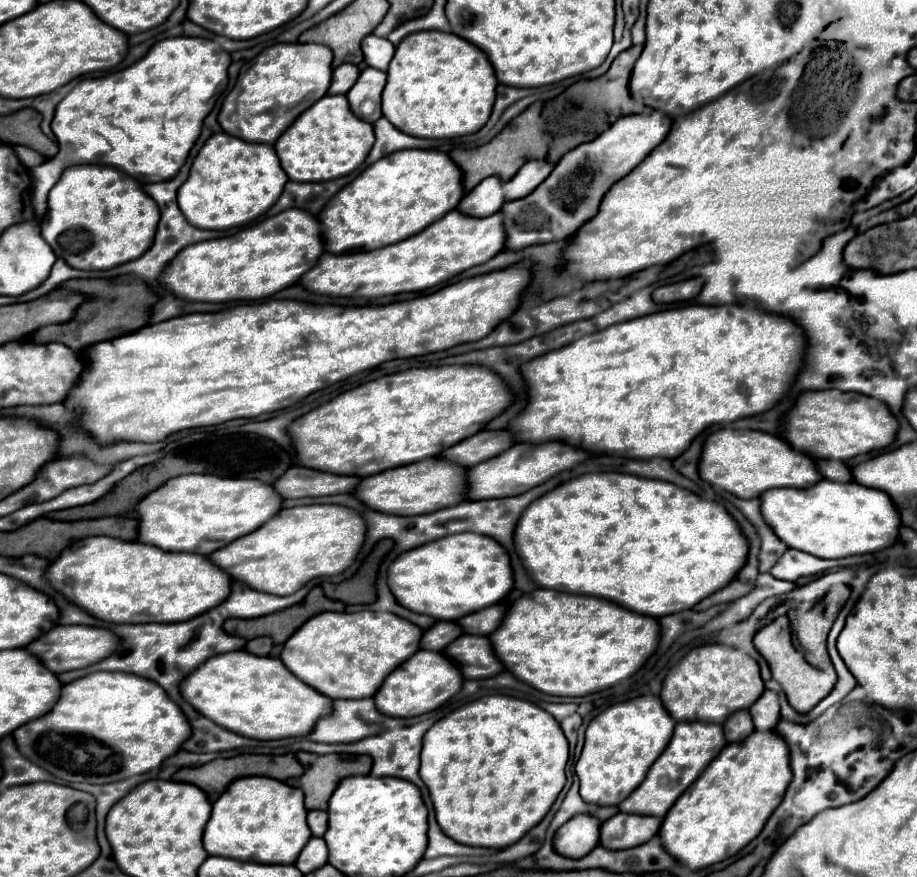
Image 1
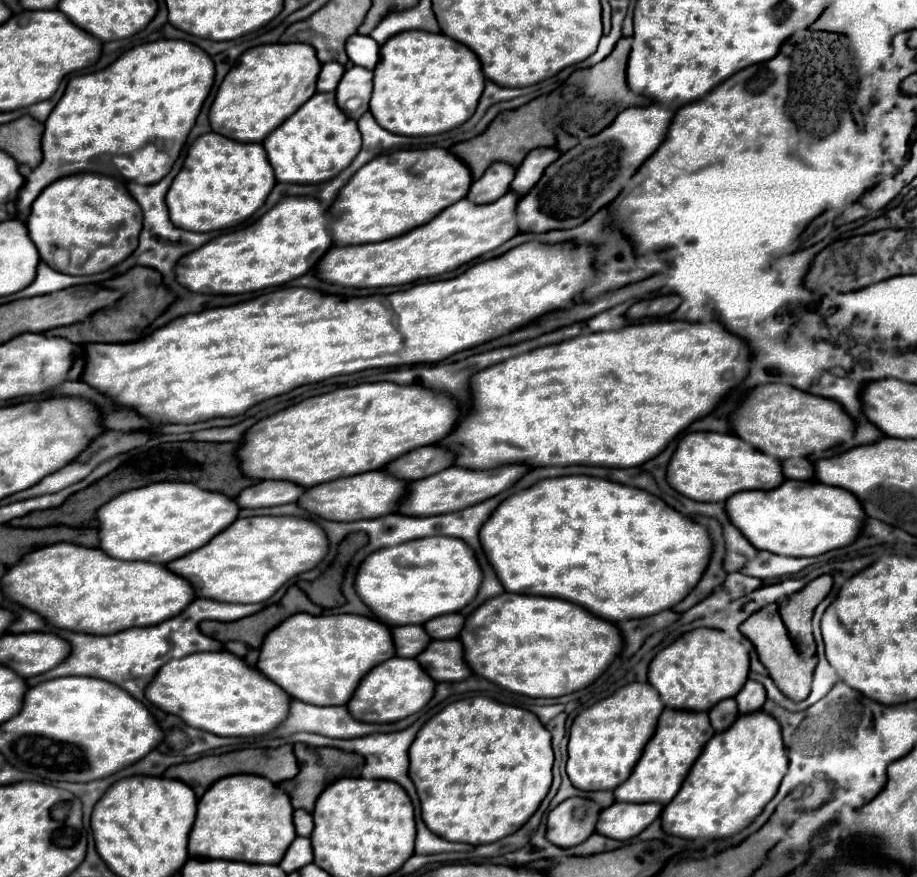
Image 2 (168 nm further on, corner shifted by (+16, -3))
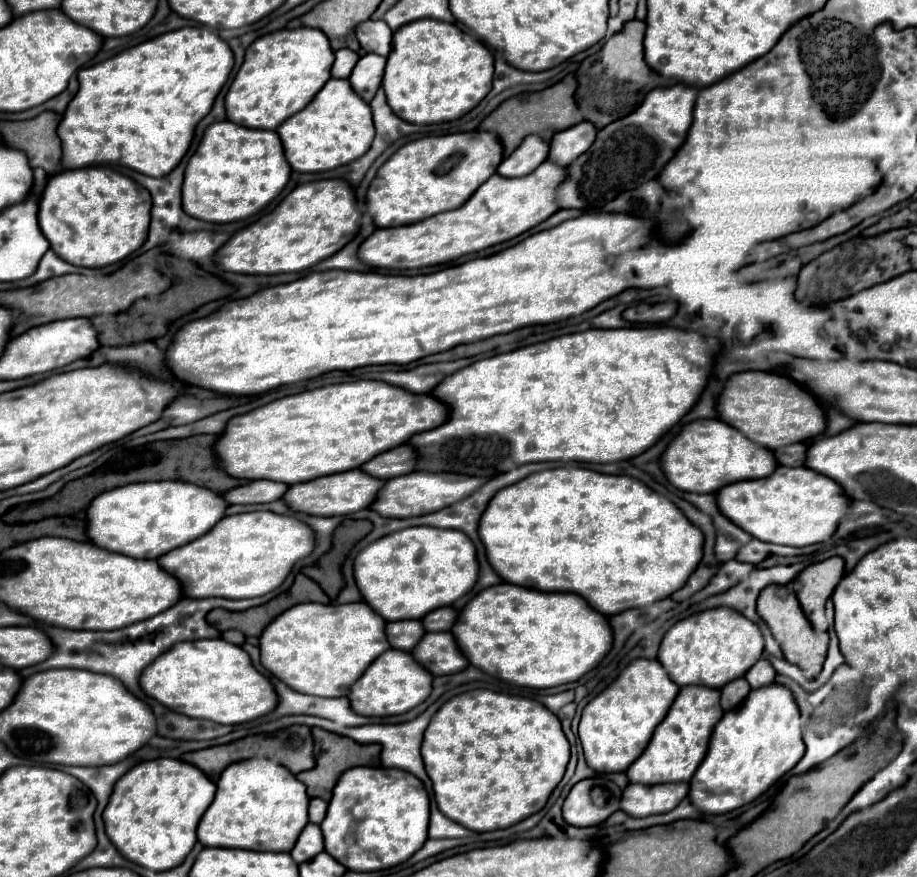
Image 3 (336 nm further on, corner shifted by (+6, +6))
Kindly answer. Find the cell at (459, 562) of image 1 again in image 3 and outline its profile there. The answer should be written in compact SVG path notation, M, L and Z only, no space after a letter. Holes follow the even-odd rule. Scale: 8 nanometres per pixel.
M416 526L388 534L386 538L368 544L354 560L354 578L366 604L388 622L408 618L420 620L430 610L454 604L458 598L466 596L474 588L478 572L480 568L476 560L476 548L472 540L466 538L466 534L462 534L460 530L438 530L430 526Z

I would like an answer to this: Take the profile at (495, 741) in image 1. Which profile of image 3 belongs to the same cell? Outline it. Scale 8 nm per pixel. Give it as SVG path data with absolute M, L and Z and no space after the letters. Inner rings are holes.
M480 688L454 696L432 716L432 722L424 732L422 758L434 784L438 810L468 830L490 832L508 828L546 806L552 790L564 776L570 746L560 720L540 702Z

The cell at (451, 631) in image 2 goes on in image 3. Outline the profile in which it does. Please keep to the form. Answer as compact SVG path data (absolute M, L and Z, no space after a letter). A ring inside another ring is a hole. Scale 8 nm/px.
M446 606L442 610L434 610L422 618L422 624L426 626L426 632L438 632L438 630L452 630L452 626L458 620L458 610L452 606Z

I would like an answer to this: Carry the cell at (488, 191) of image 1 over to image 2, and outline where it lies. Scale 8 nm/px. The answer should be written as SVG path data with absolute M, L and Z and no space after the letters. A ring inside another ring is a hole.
M494 163L488 167L488 171L472 183L468 199L476 203L492 203L500 199L504 193L508 193L508 183L512 183L516 173L516 167L508 163Z

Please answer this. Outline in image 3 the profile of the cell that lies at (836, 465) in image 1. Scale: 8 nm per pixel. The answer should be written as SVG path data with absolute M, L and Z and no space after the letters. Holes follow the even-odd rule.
M804 444L784 446L782 450L776 450L774 454L782 466L804 466L804 462L806 462L806 446Z

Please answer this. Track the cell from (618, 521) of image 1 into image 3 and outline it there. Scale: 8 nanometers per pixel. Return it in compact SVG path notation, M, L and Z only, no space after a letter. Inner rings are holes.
M586 468L542 470L542 472L530 474L524 480L500 490L490 500L490 506L482 514L478 534L486 546L486 556L492 564L492 568L498 572L498 576L504 582L536 588L542 592L576 592L576 594L582 594L582 598L586 598L586 602L590 602L590 606L594 606L594 610L598 610L600 614L606 614L606 616L614 616L614 614L620 614L630 608L642 608L642 606L648 606L648 604L654 604L658 600L672 596L676 590L680 590L686 584L690 574L696 570L698 562L702 560L702 546L704 546L704 532L698 526L694 526L684 516L684 512L676 504L672 504L666 496L650 490L644 482L640 482L632 476L610 476L610 474L600 474L600 472L586 470Z

